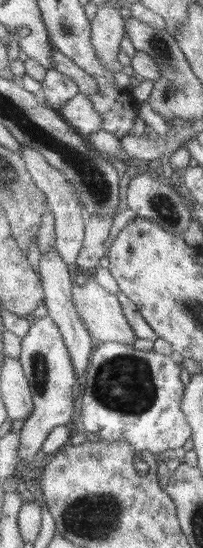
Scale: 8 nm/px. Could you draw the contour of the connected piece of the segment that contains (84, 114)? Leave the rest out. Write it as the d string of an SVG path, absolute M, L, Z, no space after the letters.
M77 94L58 109L64 118L80 135L87 137L101 129L101 117L93 108L88 97Z

